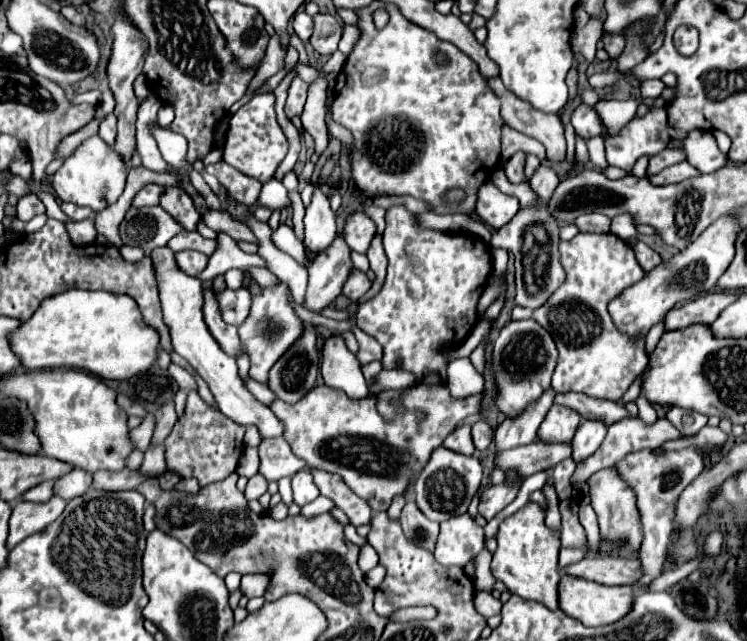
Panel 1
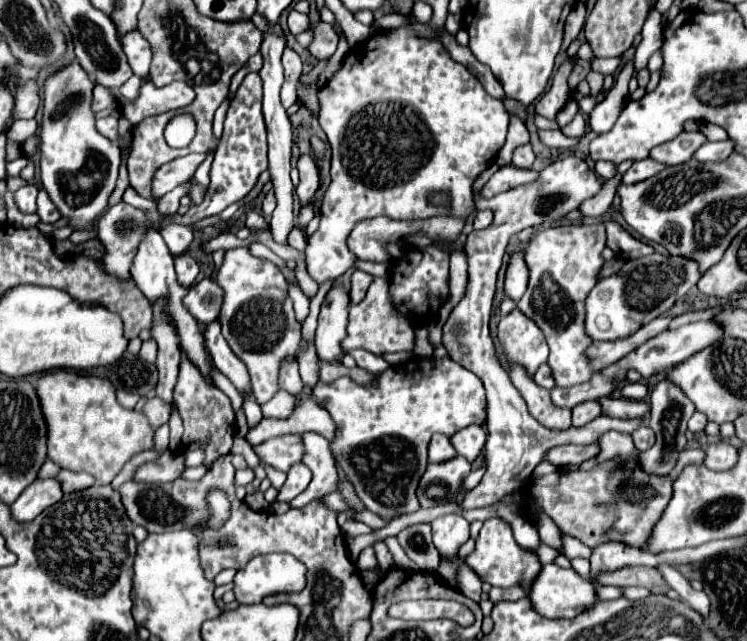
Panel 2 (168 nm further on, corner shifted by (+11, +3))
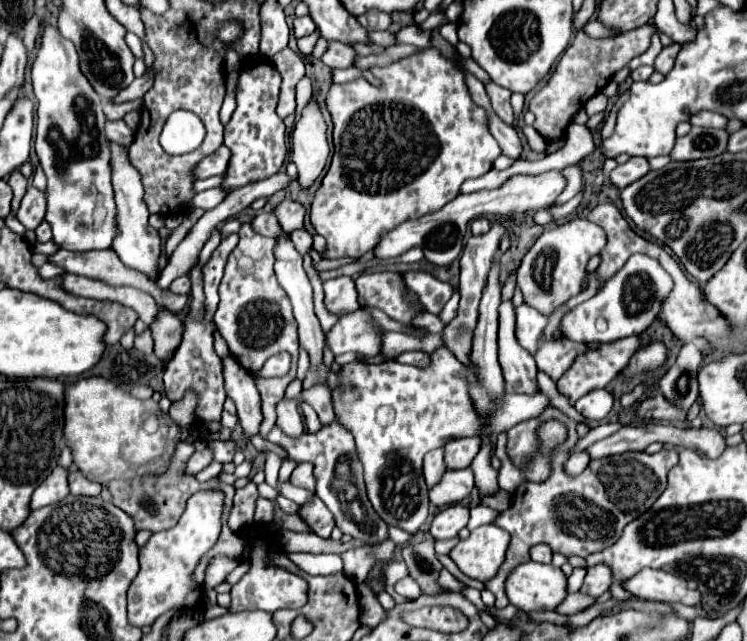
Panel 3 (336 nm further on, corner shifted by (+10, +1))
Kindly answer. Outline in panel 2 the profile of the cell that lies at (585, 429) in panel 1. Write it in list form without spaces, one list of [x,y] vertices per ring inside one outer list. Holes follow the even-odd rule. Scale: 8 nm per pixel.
[[[586,401],[580,403],[572,409],[572,425],[574,427],[582,427],[586,423],[590,423],[592,419],[596,419],[600,415],[600,405],[596,401]]]

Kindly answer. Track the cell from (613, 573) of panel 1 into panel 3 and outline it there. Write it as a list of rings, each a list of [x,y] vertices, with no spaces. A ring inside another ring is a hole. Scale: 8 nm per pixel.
[[[643,569],[635,577],[631,577],[631,581],[623,583],[623,587],[643,599],[683,603],[683,605],[701,605],[699,591],[689,591],[685,579],[665,573],[661,569]]]

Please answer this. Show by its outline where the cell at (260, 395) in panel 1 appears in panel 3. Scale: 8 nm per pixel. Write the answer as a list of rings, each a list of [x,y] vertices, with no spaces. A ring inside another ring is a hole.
[[[283,399],[277,405],[277,425],[289,435],[289,437],[301,437],[305,433],[305,423],[303,417],[297,411],[297,401]]]

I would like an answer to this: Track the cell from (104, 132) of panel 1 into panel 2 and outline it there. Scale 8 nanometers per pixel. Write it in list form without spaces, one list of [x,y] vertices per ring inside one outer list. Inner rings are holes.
[[[114,115],[96,119],[96,129],[98,129],[104,137],[108,137],[110,141],[116,141],[116,139],[118,139],[118,119],[116,119]]]

